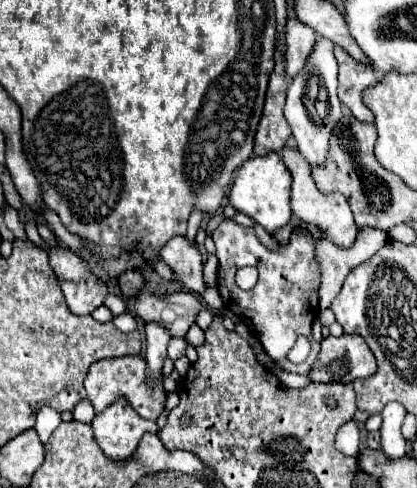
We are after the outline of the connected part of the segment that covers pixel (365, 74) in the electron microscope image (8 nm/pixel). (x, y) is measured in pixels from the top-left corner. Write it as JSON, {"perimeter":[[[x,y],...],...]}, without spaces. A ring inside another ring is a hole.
{"perimeter":[[[335,46],[335,58],[339,62],[339,100],[353,112],[361,122],[375,122],[375,114],[363,106],[363,90],[375,86],[379,80],[373,66],[355,62],[343,48]]]}

